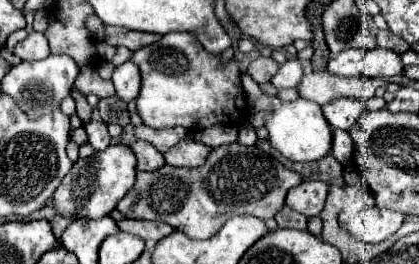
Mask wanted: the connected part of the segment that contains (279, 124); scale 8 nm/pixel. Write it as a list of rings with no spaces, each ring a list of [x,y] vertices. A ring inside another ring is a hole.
[[[243,74],[243,90],[247,92],[247,102],[251,106],[251,114],[265,112],[265,128],[269,132],[269,142],[275,150],[279,150],[285,158],[295,162],[311,162],[323,158],[331,150],[331,128],[327,126],[321,106],[309,100],[295,100],[295,102],[281,102],[277,96],[267,96],[259,90],[259,86]]]

